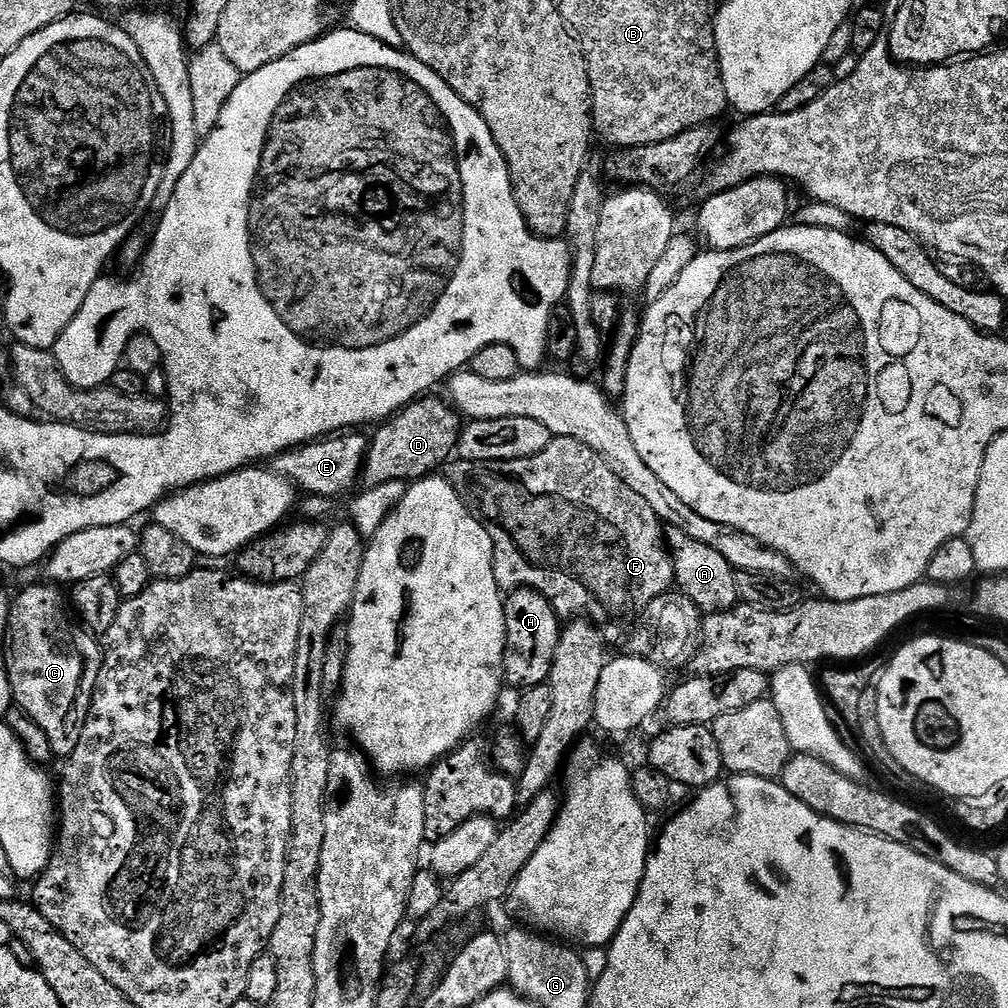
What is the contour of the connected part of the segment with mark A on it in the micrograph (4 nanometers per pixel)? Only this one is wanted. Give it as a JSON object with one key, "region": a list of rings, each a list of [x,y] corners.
{"region":[[[669,527],[665,531],[665,543],[671,554],[677,591],[698,606],[703,615],[725,612],[739,603],[739,581],[734,568],[716,550],[697,542],[681,528]]]}

